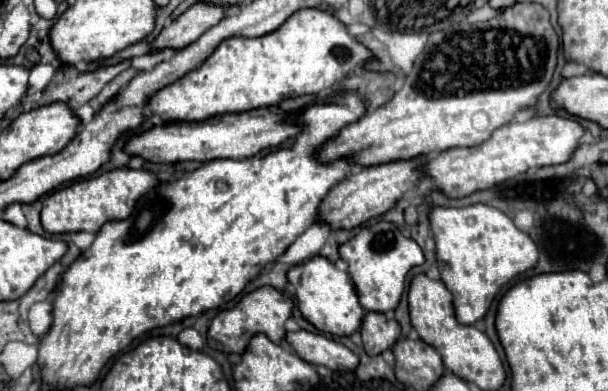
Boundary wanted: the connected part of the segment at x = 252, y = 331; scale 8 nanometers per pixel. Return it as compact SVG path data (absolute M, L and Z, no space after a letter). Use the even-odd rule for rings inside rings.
M261 286L261 288L245 294L233 308L221 310L213 318L213 322L207 330L207 344L225 354L229 354L229 352L241 354L247 348L249 340L259 332L265 334L271 342L279 344L285 338L285 320L291 316L291 308L293 308L293 300L289 296L275 290L273 286Z

